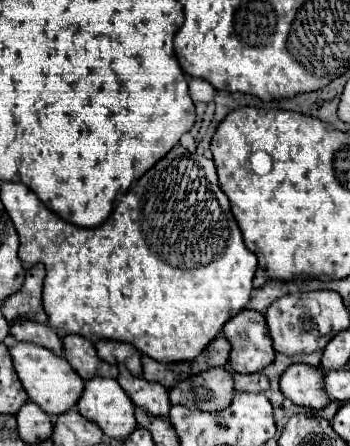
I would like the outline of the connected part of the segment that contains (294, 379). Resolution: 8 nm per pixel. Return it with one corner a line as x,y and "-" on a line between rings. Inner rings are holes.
306,363
290,365
280,377
280,389
284,397
288,397
296,405
322,409
328,401
322,371

